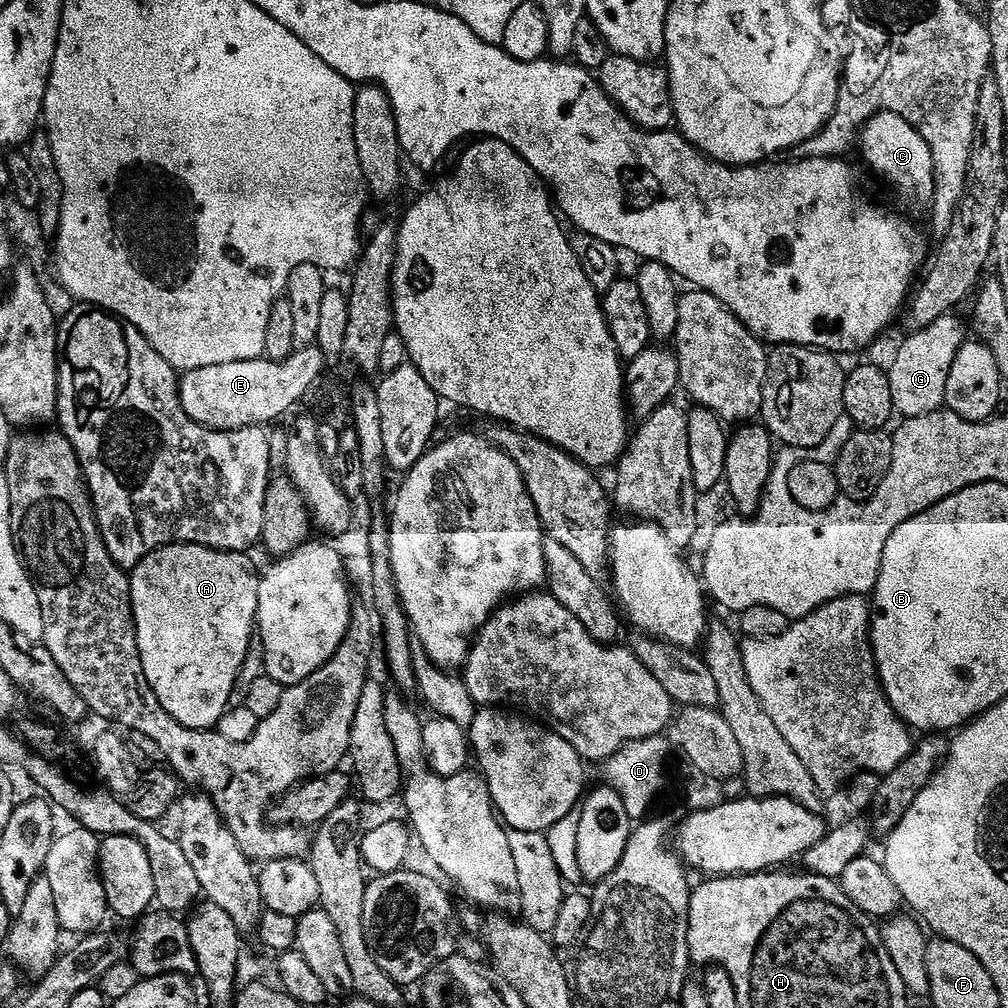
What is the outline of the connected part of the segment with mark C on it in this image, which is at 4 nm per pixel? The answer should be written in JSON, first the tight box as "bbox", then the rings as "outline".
{"bbox":[858,112,936,201],"outline":[[[880,112],[872,116],[864,125],[858,136],[858,146],[864,160],[888,184],[896,184],[896,188],[908,200],[931,201],[936,195],[936,171],[934,158],[930,154],[930,146],[926,146],[926,138],[906,122],[898,114]]]}

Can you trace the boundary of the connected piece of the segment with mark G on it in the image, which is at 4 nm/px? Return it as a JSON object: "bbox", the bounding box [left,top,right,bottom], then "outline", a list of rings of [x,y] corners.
{"bbox":[887,314,966,417],"outline":[[[949,314],[938,318],[936,322],[930,322],[930,326],[908,334],[901,342],[892,368],[887,369],[892,407],[897,417],[921,416],[945,407],[946,378],[950,376],[950,366],[954,366],[958,350],[966,342],[964,328],[954,317]]]}

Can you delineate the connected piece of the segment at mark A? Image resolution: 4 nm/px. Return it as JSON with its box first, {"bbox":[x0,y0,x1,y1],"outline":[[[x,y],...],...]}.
{"bbox":[131,544,260,729],"outline":[[[168,544],[165,548],[151,552],[137,568],[131,569],[132,621],[136,624],[138,650],[140,651],[142,670],[146,674],[146,682],[150,682],[156,700],[162,702],[166,714],[170,714],[187,728],[215,729],[233,703],[232,691],[235,690],[236,679],[239,678],[240,671],[244,668],[244,659],[248,656],[248,647],[254,644],[254,629],[256,628],[260,576],[258,572],[252,569],[250,557],[251,555],[242,552],[219,552],[216,548],[203,548],[197,544]]]}

